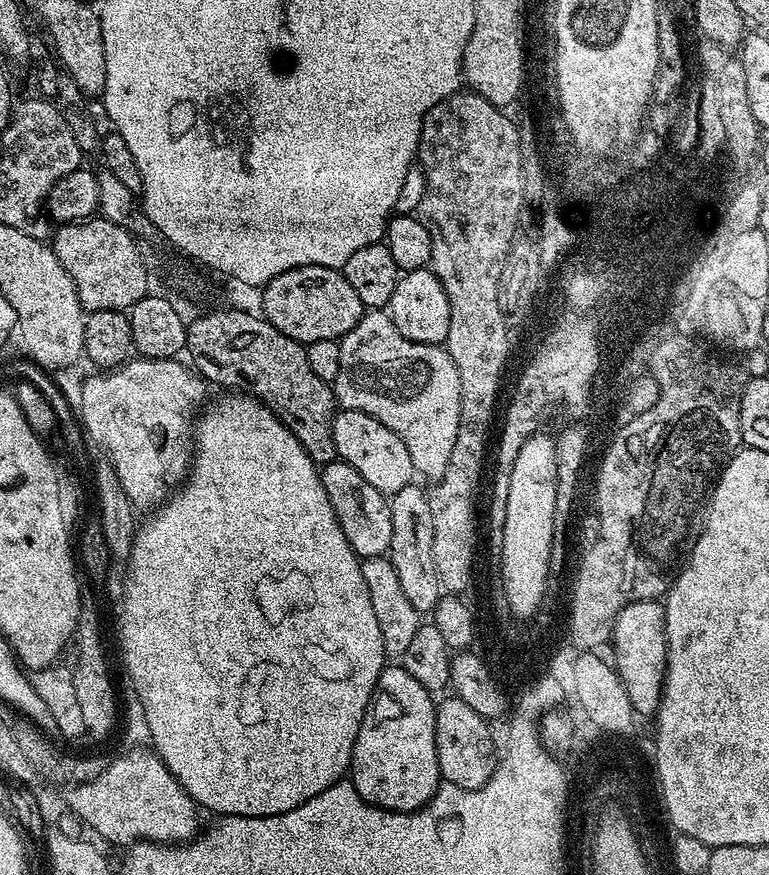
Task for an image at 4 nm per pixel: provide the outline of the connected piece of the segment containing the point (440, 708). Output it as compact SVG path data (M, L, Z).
M452 694L449 697L449 700L441 699L436 706L436 745L440 775L447 783L464 790L484 788L496 769L497 756L493 729L485 717L477 714L470 706L466 706L466 702L462 702L459 696Z

